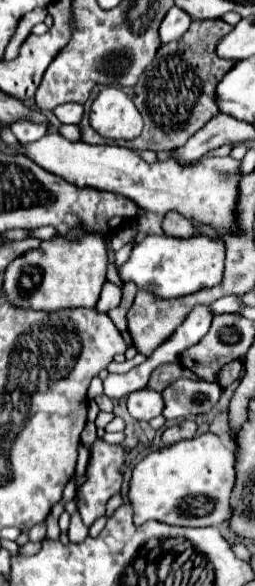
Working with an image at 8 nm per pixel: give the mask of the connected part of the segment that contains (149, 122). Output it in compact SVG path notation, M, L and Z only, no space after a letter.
M221 19L193 21L179 41L163 45L157 51L153 63L143 71L139 83L135 87L123 89L143 115L143 133L133 141L107 139L107 143L135 151L153 147L153 151L157 153L183 147L195 131L199 131L211 117L219 113L215 103L215 87L235 61L223 61L215 57L215 41L219 41L219 37L223 37L231 29L233 27Z

